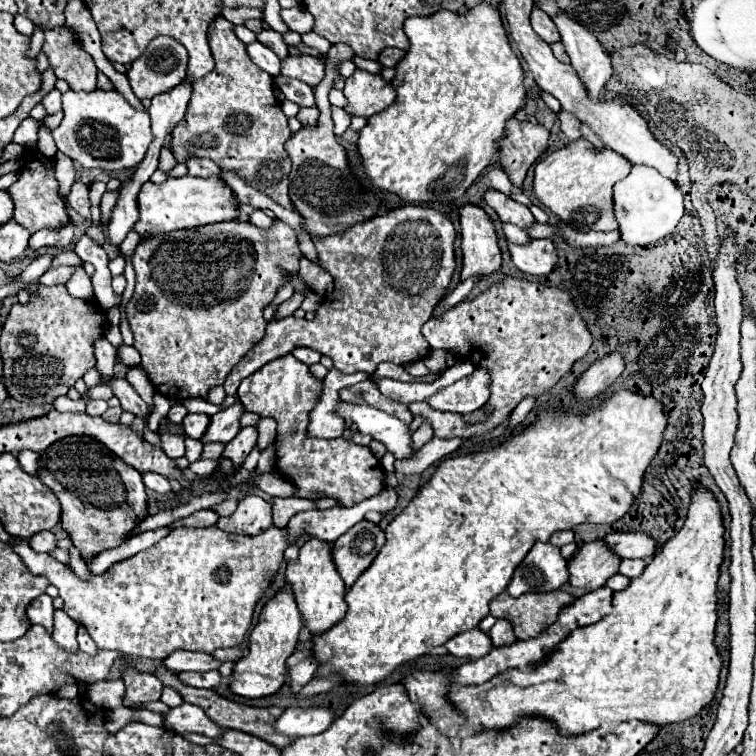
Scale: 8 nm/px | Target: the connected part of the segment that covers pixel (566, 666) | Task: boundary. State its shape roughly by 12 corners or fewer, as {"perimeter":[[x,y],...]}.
{"perimeter":[[688,519],[528,671],[450,683],[484,731],[576,737],[708,705],[724,527]]}

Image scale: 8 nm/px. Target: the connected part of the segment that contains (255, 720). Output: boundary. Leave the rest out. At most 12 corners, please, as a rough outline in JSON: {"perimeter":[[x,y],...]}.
{"perimeter":[[152,671],[186,703],[202,707],[224,729],[256,735],[282,749],[280,707],[250,707],[214,689],[180,685],[178,673]]}

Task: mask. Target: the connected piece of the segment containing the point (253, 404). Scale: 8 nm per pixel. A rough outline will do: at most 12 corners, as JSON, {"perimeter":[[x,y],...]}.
{"perimeter":[[292,353],[238,387],[278,421],[276,469],[342,507],[382,491],[370,447],[312,439],[322,381]]}

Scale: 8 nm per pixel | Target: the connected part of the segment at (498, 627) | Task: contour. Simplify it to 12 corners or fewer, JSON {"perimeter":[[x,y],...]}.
{"perimeter":[[498,619],[488,631],[494,647],[516,641],[510,621]]}

